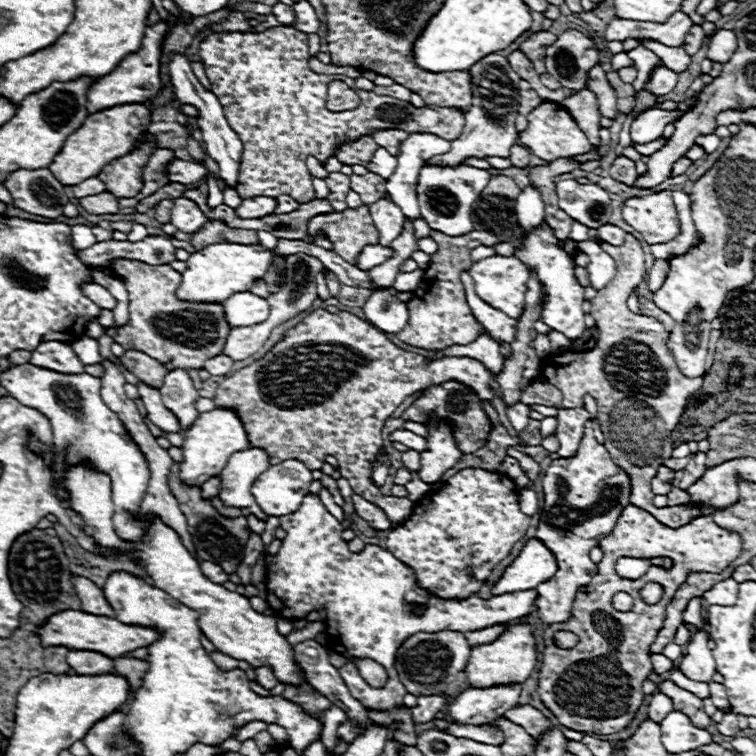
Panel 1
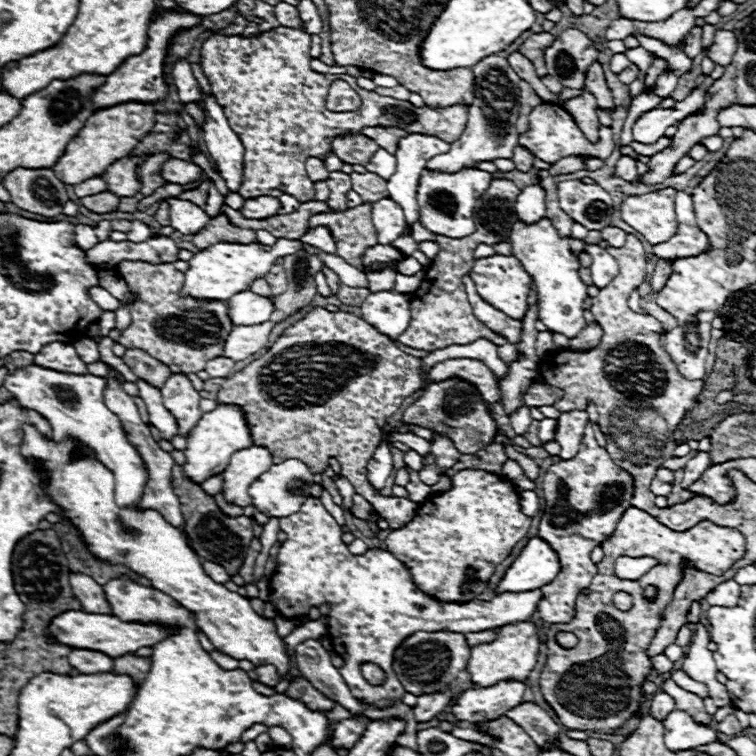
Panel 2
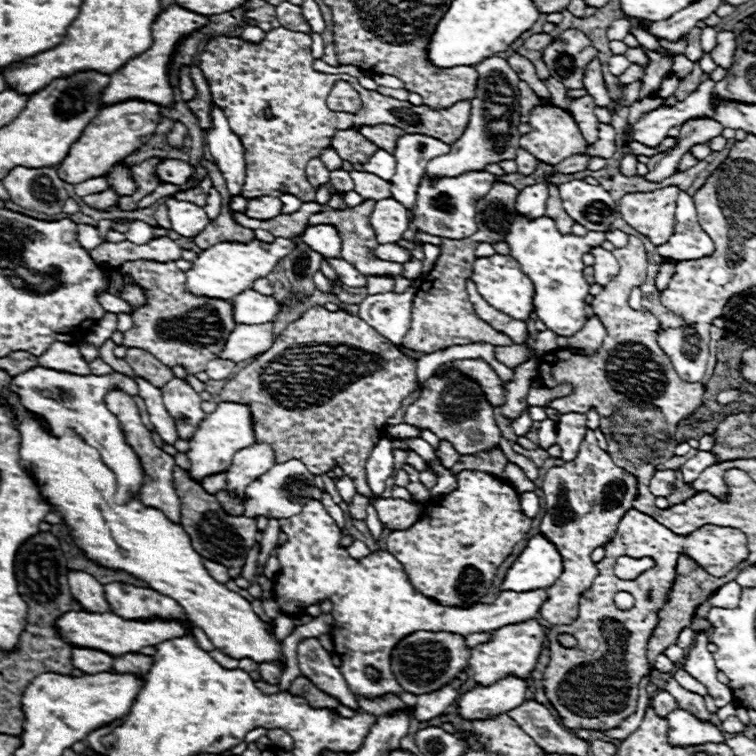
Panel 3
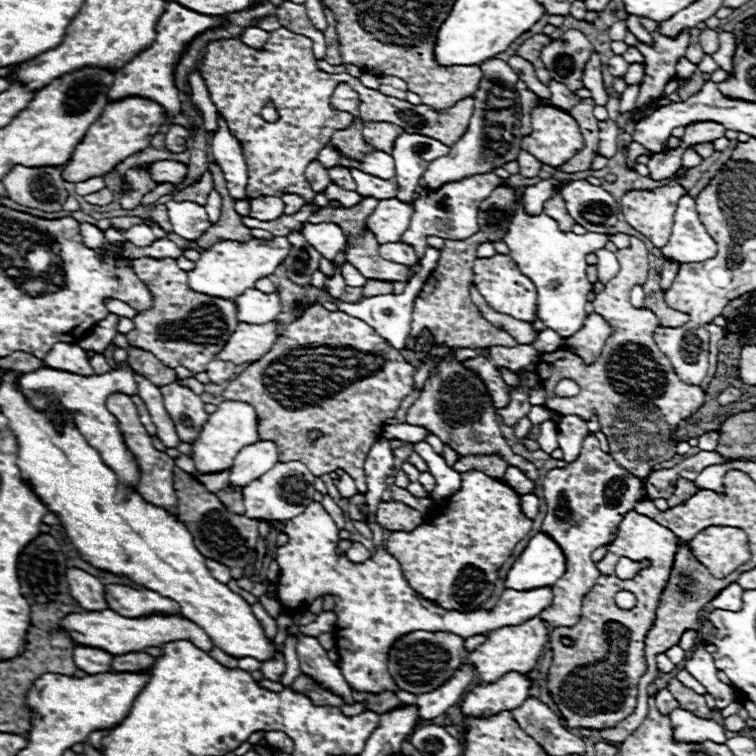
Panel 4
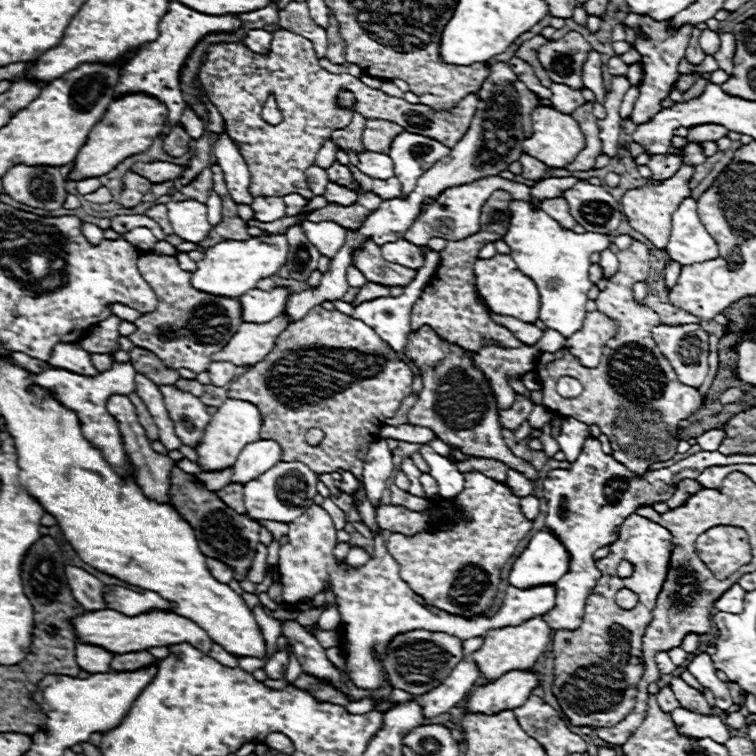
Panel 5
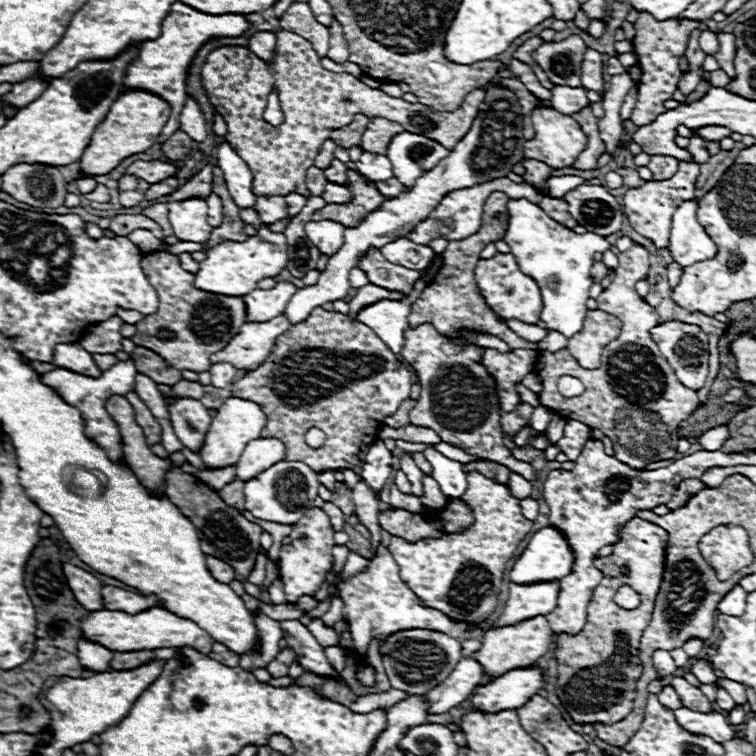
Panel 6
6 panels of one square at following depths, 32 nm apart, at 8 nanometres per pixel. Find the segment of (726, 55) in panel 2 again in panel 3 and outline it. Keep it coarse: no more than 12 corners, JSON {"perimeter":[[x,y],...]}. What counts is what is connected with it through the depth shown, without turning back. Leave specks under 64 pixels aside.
{"perimeter":[[720,30],[712,60],[730,68],[736,50],[734,32]]}

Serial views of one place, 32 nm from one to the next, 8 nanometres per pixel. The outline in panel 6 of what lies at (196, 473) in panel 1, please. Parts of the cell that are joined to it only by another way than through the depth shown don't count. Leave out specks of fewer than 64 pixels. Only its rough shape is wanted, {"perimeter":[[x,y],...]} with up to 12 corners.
{"perimeter":[[228,398],[210,422],[200,458],[210,470],[238,462],[260,438],[258,404]]}

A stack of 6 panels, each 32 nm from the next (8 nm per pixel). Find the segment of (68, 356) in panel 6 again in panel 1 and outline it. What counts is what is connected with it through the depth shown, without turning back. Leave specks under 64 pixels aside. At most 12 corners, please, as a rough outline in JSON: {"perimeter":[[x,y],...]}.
{"perimeter":[[42,342],[30,364],[56,372],[84,372],[74,350],[62,342]]}

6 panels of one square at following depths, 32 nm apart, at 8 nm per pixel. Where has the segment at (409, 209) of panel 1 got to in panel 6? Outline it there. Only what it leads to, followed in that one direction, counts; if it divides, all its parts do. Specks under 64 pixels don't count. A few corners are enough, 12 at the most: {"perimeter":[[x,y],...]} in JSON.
{"perimeter":[[412,132],[386,152],[392,172],[412,188],[450,152]]}

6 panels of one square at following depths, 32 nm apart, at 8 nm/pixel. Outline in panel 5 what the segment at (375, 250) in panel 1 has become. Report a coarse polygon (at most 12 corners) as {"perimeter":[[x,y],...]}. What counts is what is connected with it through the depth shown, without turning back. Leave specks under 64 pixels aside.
{"perimeter":[[396,240],[380,246],[382,258],[418,270],[424,252]]}

